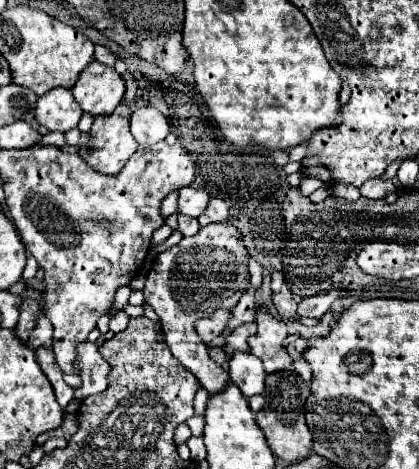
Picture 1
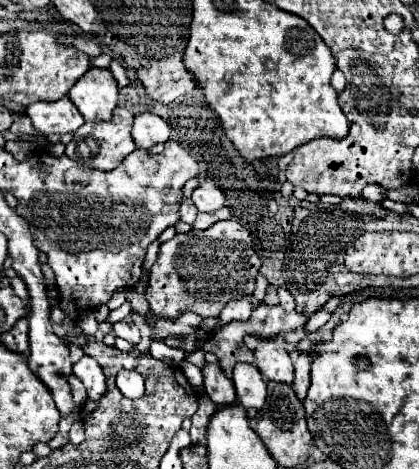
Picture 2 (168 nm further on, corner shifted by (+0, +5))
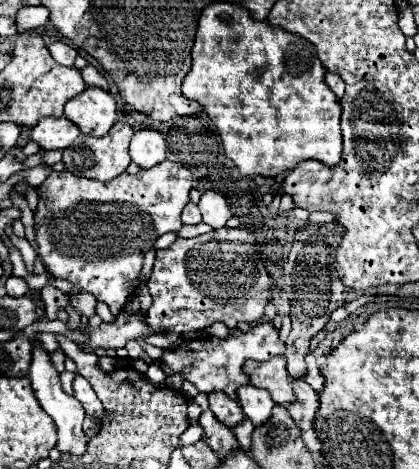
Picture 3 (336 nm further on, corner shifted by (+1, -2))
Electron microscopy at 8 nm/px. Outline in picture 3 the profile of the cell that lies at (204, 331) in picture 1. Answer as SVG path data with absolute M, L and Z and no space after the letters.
M139 310L133 314L121 312L113 324L101 324L99 328L85 328L91 338L87 346L91 348L121 348L127 340L141 340L147 342L151 334L157 334L147 324L145 314Z

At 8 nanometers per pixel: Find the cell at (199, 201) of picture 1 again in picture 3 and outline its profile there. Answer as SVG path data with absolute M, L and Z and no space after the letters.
M207 190L199 200L199 210L203 214L203 222L211 224L213 228L225 226L225 222L233 216L225 198L213 190Z

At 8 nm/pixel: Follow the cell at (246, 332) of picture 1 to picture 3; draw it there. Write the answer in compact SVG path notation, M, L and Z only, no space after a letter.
M257 322L249 332L231 330L229 338L197 338L187 340L173 350L165 350L161 362L165 366L167 376L173 372L183 372L189 382L193 382L199 392L215 392L221 390L229 398L237 400L237 388L250 383L249 377L243 371L245 360L271 360L277 354L285 354L285 342L279 338L279 330L271 322Z

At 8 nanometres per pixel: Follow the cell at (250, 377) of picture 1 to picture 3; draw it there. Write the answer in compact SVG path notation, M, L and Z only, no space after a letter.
M247 384L237 390L237 396L239 396L239 404L241 404L245 416L253 424L263 424L271 416L271 408L275 406L275 402L271 400L269 392L261 390L253 384Z

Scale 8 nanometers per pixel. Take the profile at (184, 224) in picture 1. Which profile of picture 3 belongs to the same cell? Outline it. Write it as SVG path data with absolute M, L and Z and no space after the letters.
M189 202L185 208L183 208L183 224L197 224L201 222L201 212L197 208L197 204Z

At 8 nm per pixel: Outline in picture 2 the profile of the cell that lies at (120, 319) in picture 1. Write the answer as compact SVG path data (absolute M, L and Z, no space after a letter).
M126 317L126 319L118 321L118 323L114 325L114 335L130 341L132 345L138 345L138 343L140 343L140 329L134 325L132 317Z

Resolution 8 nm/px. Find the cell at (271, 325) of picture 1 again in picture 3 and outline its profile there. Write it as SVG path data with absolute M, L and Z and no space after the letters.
M275 356L269 362L247 360L243 370L245 374L249 374L251 384L267 390L277 404L289 404L295 400L295 394L291 390L291 378L285 368L285 356Z

